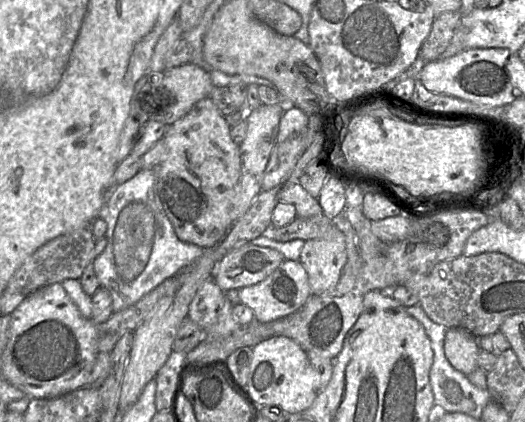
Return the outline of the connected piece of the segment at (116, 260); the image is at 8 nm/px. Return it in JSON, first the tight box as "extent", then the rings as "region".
{"extent":[94,169,206,313],"region":[[[141,169],[128,181],[113,185],[102,216],[107,223],[105,235],[107,245],[104,251],[94,260],[94,270],[100,286],[107,289],[112,296],[113,313],[138,302],[164,280],[199,258],[206,250],[178,239],[157,195],[153,169]]]}

